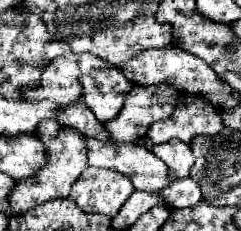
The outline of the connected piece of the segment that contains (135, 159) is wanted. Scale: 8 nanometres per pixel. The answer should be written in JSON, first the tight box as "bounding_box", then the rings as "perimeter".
{"bounding_box":[85,137,173,193],"perimeter":[[[85,137],[85,147],[89,153],[89,165],[123,173],[131,179],[137,191],[157,193],[173,181],[165,163],[157,159],[145,145],[133,143],[125,147],[113,147],[113,143]]]}

